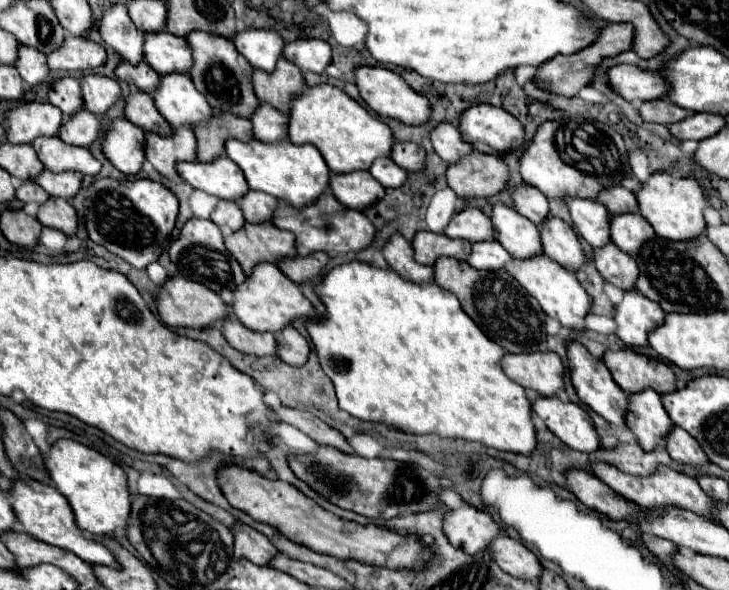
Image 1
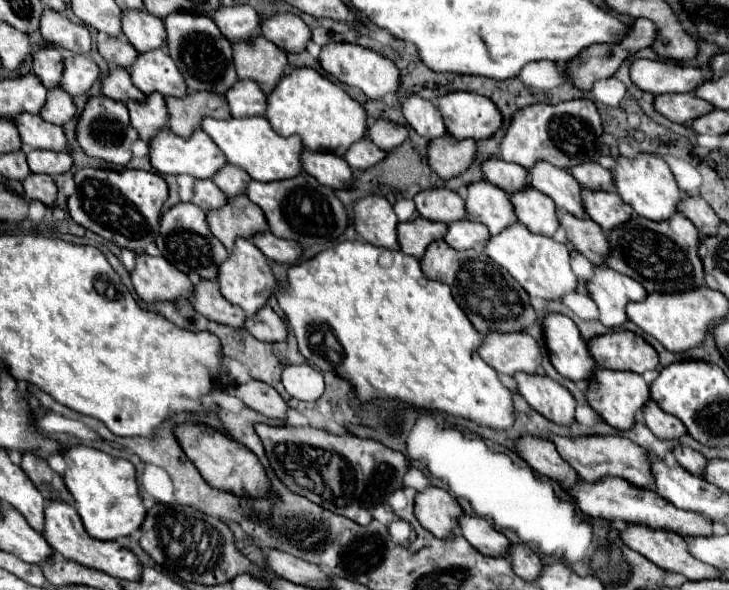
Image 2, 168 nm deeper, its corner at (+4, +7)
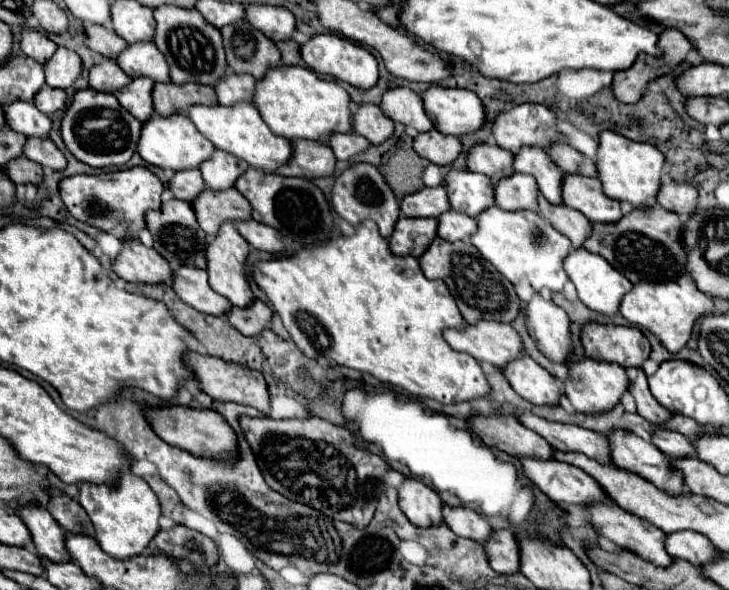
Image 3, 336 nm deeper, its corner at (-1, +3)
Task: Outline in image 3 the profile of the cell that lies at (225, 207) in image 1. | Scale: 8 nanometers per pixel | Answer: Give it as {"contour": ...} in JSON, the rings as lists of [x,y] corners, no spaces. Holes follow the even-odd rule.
{"contour":[[[196,169],[196,171],[178,171],[170,181],[170,189],[176,195],[176,199],[192,203],[206,189],[206,185],[202,173]]]}

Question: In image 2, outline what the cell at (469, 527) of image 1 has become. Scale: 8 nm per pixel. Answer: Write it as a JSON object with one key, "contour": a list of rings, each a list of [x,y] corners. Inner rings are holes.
{"contour":[[[427,487],[415,495],[415,517],[435,537],[447,537],[459,523],[463,509],[455,497],[439,487]]]}

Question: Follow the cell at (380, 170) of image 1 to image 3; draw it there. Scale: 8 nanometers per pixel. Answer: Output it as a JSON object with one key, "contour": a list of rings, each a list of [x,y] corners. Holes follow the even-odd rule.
{"contour":[[[352,133],[332,135],[328,145],[332,147],[336,159],[340,159],[340,161],[350,161],[354,155],[358,155],[358,153],[362,153],[362,151],[366,151],[370,147],[368,139],[364,139],[362,135],[356,135],[356,133],[354,135]]]}

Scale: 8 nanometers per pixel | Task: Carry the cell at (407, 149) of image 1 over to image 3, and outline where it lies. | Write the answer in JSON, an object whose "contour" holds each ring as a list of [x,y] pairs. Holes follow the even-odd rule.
{"contour":[[[360,105],[354,113],[354,131],[372,145],[380,145],[394,135],[394,121],[388,119],[378,105]]]}

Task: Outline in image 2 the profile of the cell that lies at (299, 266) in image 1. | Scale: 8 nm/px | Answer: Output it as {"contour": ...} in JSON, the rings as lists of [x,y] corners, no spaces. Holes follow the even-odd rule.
{"contour":[[[269,231],[251,235],[251,241],[253,241],[253,245],[255,245],[265,257],[269,257],[269,259],[273,259],[273,261],[277,261],[277,263],[291,265],[291,263],[295,263],[295,261],[301,257],[301,247],[299,247],[299,243],[289,241],[289,239],[279,239],[279,237],[271,235]]]}

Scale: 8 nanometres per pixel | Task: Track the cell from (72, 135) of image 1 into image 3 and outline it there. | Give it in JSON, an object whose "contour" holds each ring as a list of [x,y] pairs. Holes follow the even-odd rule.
{"contour":[[[44,85],[44,89],[40,89],[40,95],[36,95],[34,105],[38,107],[38,111],[42,111],[44,115],[54,115],[58,111],[66,109],[66,91],[62,89],[50,89],[48,85]]]}

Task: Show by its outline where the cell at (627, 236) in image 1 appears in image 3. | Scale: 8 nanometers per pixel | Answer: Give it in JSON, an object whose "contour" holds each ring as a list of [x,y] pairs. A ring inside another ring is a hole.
{"contour":[[[564,175],[564,203],[584,213],[592,223],[616,223],[622,219],[620,203],[606,197],[600,179],[584,175]]]}

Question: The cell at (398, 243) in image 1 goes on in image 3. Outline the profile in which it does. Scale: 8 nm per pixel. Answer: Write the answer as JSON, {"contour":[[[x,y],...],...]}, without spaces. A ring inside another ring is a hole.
{"contour":[[[358,163],[358,165],[350,165],[334,183],[334,189],[332,189],[332,207],[334,211],[344,217],[348,223],[352,223],[354,227],[360,225],[362,221],[366,219],[372,219],[378,229],[380,229],[380,235],[384,239],[388,239],[394,231],[394,225],[400,217],[400,205],[392,193],[392,189],[384,183],[384,177],[376,171],[376,167],[372,165],[366,165],[366,163]]]}

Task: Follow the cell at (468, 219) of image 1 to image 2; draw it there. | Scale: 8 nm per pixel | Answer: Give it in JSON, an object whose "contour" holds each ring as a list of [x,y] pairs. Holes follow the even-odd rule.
{"contour":[[[427,189],[415,195],[415,207],[429,221],[453,223],[465,217],[465,201],[451,189]]]}

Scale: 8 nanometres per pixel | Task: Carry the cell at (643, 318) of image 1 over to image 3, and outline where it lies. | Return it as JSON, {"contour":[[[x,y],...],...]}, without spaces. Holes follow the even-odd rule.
{"contour":[[[574,249],[568,255],[568,259],[564,261],[564,269],[566,269],[568,277],[572,279],[572,283],[576,285],[580,301],[588,309],[598,311],[598,313],[608,315],[608,317],[614,317],[620,311],[622,297],[634,289],[634,285],[624,275],[620,275],[620,271],[616,271],[604,257],[600,257],[596,253],[590,253],[586,249]]]}

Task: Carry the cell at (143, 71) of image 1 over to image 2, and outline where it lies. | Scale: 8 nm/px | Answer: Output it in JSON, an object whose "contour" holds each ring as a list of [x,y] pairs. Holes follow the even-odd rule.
{"contour":[[[107,37],[97,43],[97,49],[107,63],[115,63],[121,67],[129,67],[137,57],[135,47],[131,47],[131,43],[127,43],[123,37]]]}

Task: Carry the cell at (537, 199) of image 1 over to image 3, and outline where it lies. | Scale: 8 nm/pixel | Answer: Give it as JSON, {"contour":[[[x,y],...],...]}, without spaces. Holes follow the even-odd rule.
{"contour":[[[480,143],[468,151],[468,169],[488,175],[494,183],[514,175],[514,155],[498,145]]]}

